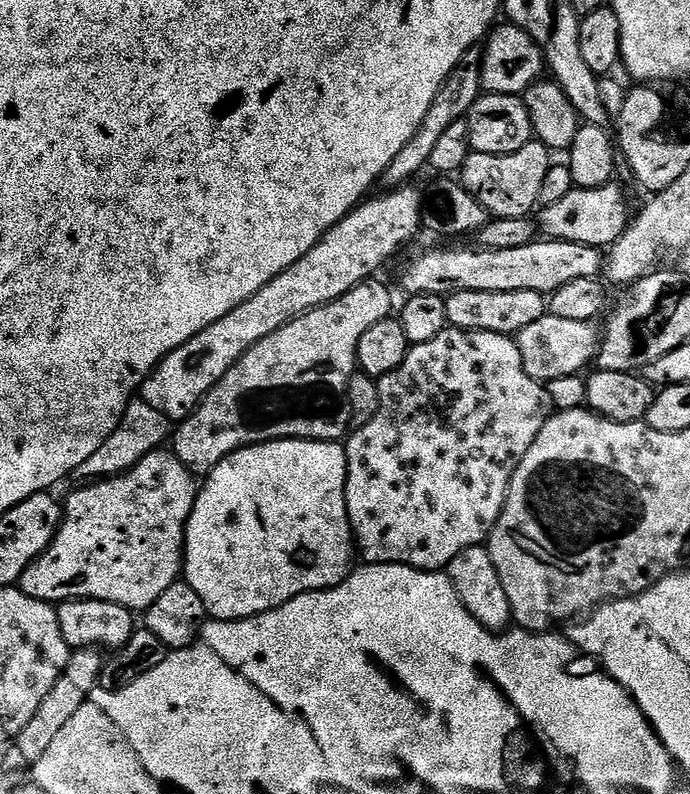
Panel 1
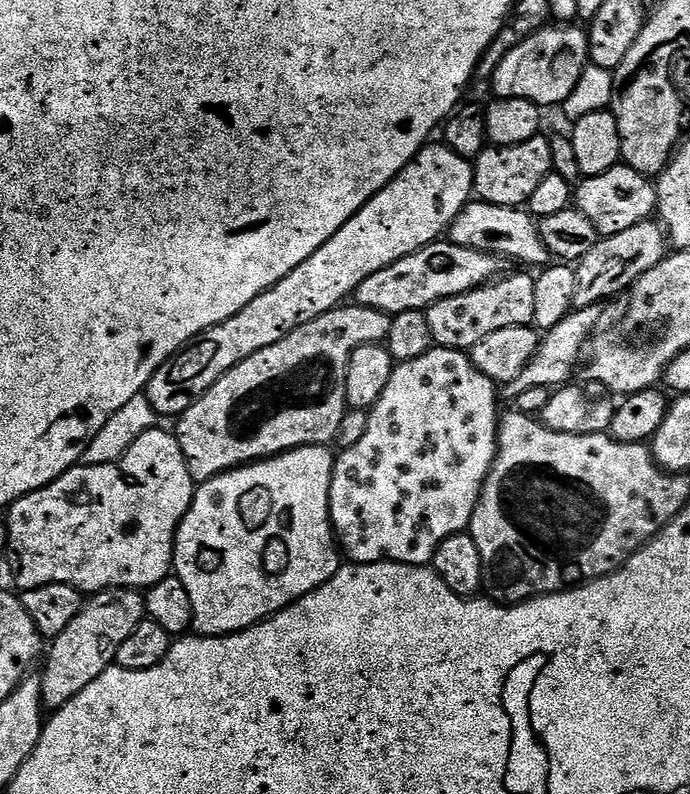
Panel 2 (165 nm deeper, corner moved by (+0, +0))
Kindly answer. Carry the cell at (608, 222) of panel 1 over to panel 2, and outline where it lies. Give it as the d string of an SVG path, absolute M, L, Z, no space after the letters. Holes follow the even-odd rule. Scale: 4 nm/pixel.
M617 166L597 176L586 176L575 185L574 207L600 232L601 237L622 234L630 226L638 226L644 220L652 220L656 212L656 186L649 177L638 174L638 170Z

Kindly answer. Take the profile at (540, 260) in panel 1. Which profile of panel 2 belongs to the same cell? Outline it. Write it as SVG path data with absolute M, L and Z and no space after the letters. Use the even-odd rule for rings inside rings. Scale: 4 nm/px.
M451 242L445 245L445 248L440 248L439 243L428 244L422 250L386 266L386 270L370 274L370 278L358 286L354 294L355 303L389 314L426 310L442 298L480 288L501 275L501 257Z

